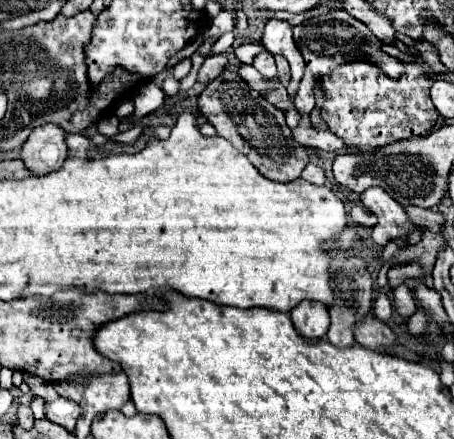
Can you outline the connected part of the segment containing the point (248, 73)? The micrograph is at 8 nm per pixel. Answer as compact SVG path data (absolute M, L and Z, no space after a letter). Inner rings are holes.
M242 64L240 66L240 70L238 70L240 74L242 74L242 78L254 88L254 90L258 90L260 94L266 94L266 92L270 92L270 90L276 90L282 82L278 80L278 78L272 78L272 80L266 80L266 78L262 78L262 74L250 64Z

